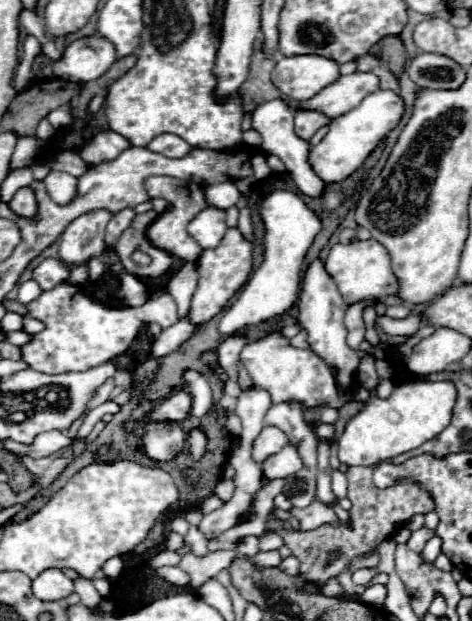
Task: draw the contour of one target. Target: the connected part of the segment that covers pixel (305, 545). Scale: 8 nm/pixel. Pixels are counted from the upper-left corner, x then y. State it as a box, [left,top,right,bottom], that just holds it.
[268,466,434,590]

